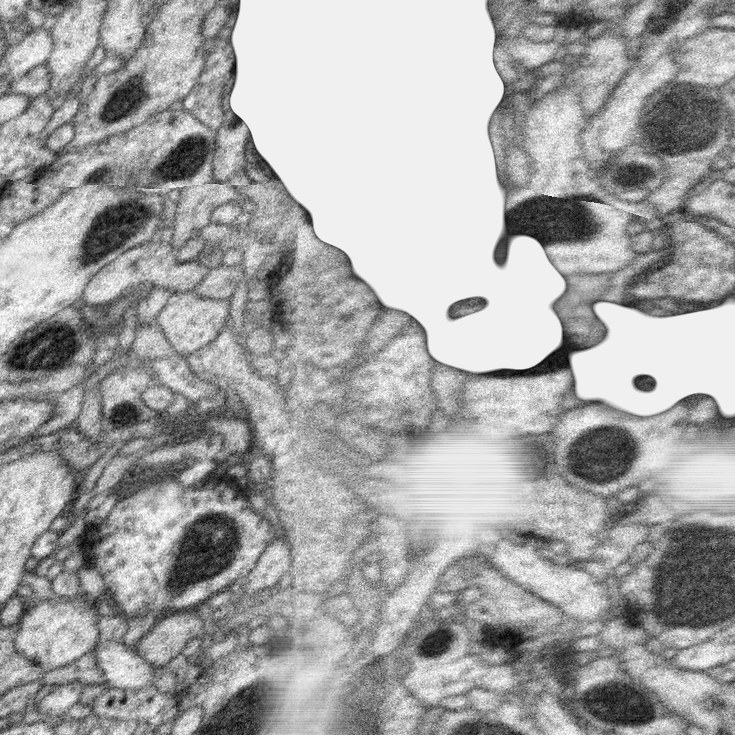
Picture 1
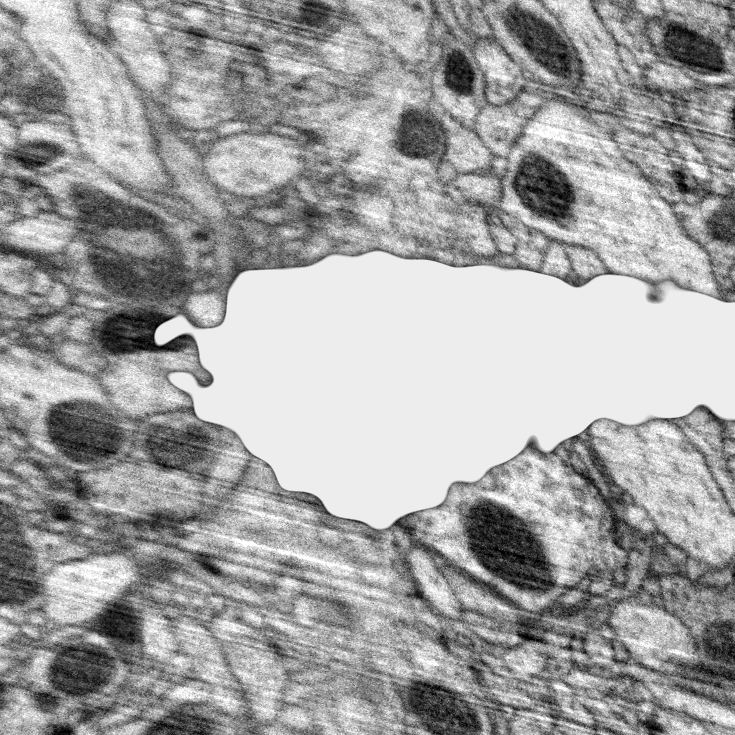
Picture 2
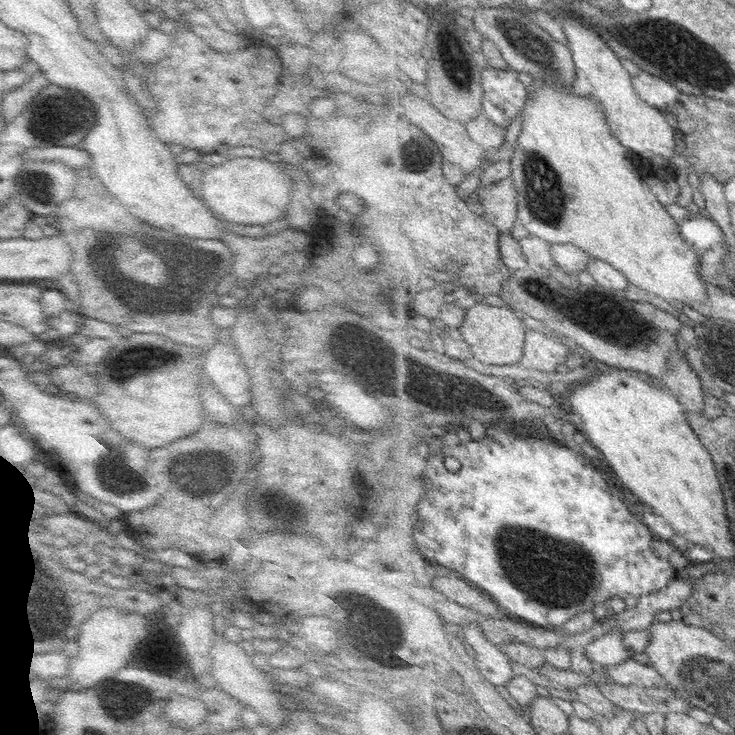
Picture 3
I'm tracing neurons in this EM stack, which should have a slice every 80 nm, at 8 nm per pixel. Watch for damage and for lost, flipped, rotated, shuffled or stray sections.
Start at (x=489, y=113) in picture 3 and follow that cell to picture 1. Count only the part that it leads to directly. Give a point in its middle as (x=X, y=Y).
(x=204, y=100)

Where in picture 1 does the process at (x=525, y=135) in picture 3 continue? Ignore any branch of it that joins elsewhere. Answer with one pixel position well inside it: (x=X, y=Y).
(x=36, y=271)

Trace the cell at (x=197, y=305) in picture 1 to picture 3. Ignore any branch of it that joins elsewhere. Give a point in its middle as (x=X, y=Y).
(x=497, y=336)

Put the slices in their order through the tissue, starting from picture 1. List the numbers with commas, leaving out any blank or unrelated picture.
1, 2, 3

